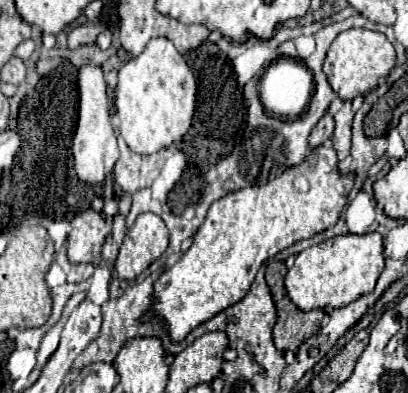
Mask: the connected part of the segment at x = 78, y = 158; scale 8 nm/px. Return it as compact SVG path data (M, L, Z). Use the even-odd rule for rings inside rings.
M84 65L78 73L78 89L80 89L80 109L78 109L78 125L72 141L74 169L82 183L100 185L118 161L118 145L116 145L114 129L110 125L108 95L106 95L106 81L102 69L96 65Z

